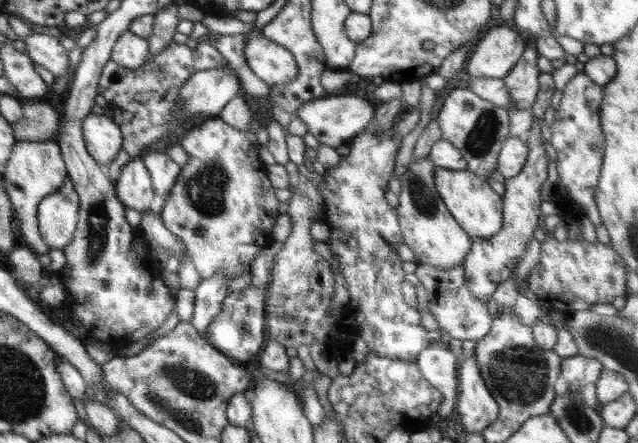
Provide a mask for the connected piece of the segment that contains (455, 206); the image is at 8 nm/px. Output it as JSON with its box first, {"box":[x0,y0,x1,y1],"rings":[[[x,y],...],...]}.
{"box":[434,167,503,242],"rings":[[[434,167],[434,181],[440,198],[443,200],[443,204],[445,204],[448,212],[453,216],[453,219],[459,223],[459,226],[467,232],[473,242],[480,240],[480,238],[487,240],[494,234],[497,234],[498,230],[501,230],[503,197],[491,189],[485,177],[480,177],[478,174],[469,170],[451,170],[443,167]]]}

